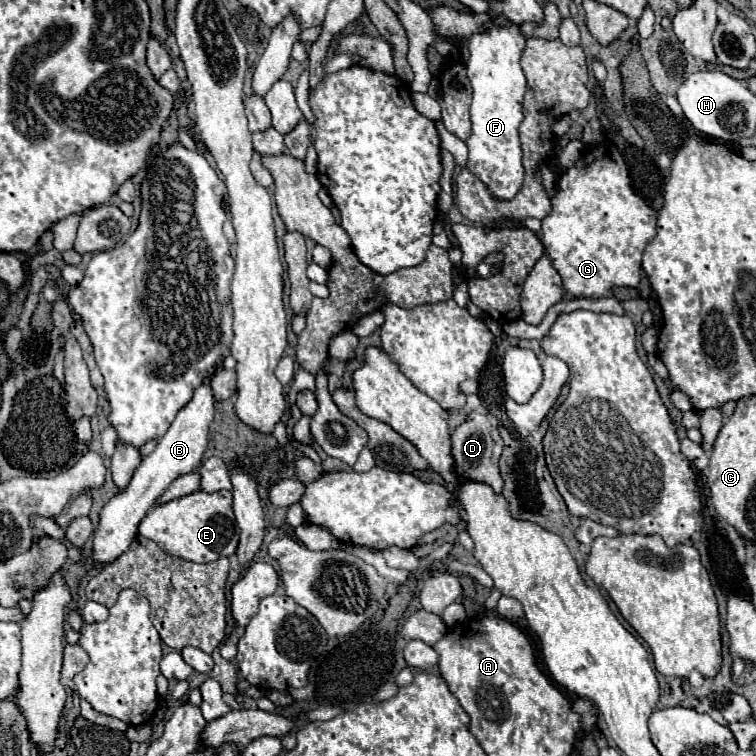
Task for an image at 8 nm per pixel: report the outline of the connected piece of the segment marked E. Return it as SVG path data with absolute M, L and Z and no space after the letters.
M196 490L178 500L154 506L140 522L138 532L144 538L154 540L164 552L200 564L214 562L222 556L232 556L236 552L240 536L232 512L232 494L228 490L220 490L214 494Z

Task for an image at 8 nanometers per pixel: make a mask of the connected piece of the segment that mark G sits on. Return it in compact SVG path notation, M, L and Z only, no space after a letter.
M594 146L560 176L560 190L552 198L552 212L542 220L542 242L546 254L562 274L564 292L574 298L612 296L614 286L638 286L640 264L646 242L656 234L656 212L632 190L624 158L614 146Z

